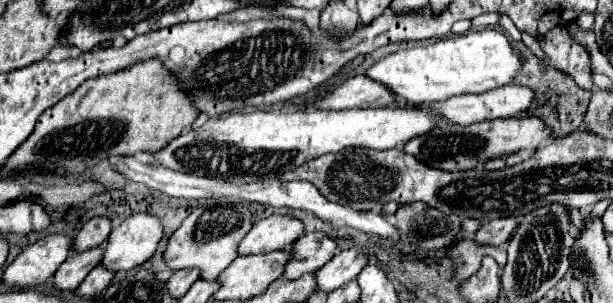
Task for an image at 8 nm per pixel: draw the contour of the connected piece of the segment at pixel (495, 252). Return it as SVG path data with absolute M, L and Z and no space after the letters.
M462 238L460 242L456 242L454 248L448 250L450 260L456 262L456 276L458 276L458 280L466 280L468 276L472 276L480 268L480 260L486 254L494 256L498 266L504 268L504 264L506 264L506 248L478 246L476 242L472 242L468 238Z

